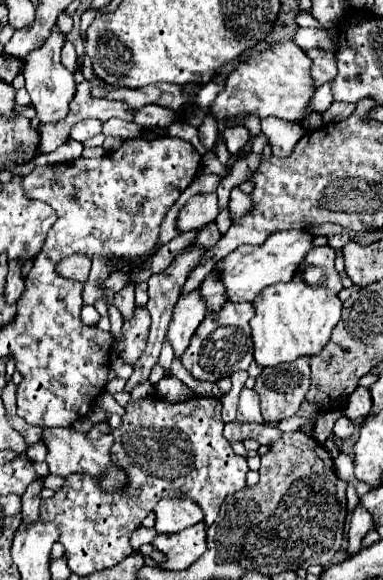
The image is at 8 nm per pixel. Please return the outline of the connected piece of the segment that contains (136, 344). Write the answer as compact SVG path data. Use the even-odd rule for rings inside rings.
M135 307L133 319L131 319L131 321L125 319L123 331L121 331L121 335L115 339L115 343L113 343L113 347L123 345L121 359L123 359L125 363L135 365L137 359L141 357L141 353L145 351L149 325L151 325L151 317L149 317L149 313L147 313L145 307Z

